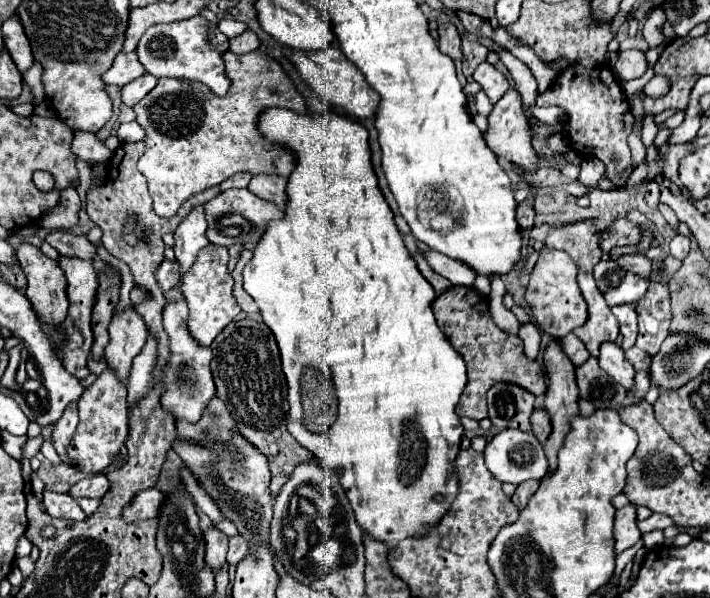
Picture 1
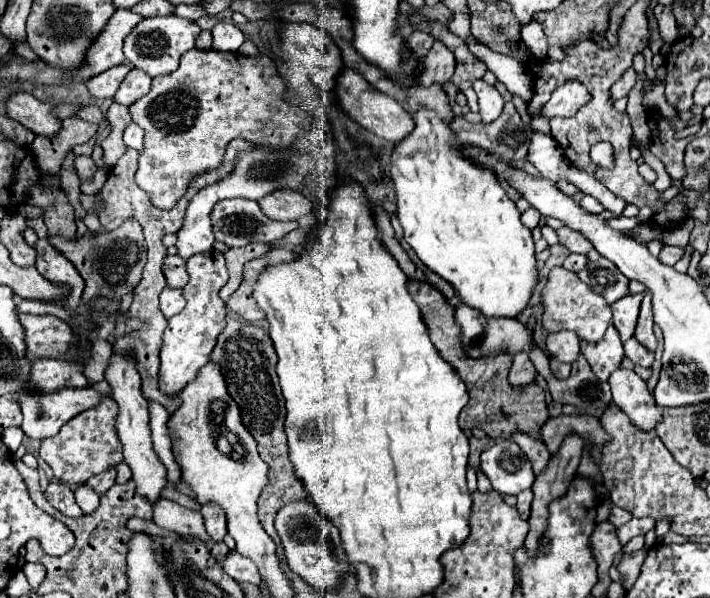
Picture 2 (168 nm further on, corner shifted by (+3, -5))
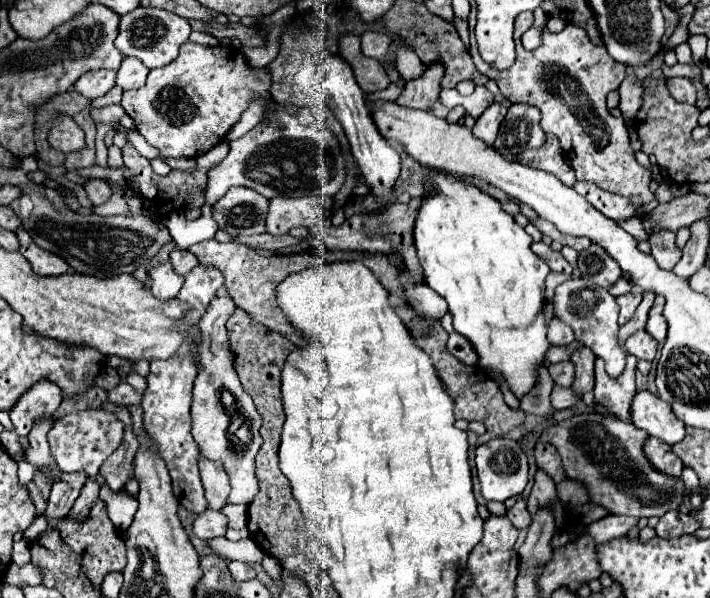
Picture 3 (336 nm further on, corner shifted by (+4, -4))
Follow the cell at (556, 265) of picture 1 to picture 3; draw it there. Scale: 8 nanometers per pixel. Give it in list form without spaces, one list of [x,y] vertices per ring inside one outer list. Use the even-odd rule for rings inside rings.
[[[579,278],[579,280],[567,280],[555,290],[555,316],[569,324],[575,332],[575,340],[579,340],[583,346],[591,348],[595,356],[603,358],[607,364],[607,372],[613,378],[619,378],[625,370],[627,352],[619,344],[619,324],[617,324],[617,302],[605,288],[597,288],[597,284]]]

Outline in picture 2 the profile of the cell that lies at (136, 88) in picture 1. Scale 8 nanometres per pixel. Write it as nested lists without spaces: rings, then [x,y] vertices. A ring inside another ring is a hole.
[[[132,69],[126,79],[122,81],[122,85],[118,87],[116,95],[114,95],[114,101],[120,103],[120,105],[132,105],[134,101],[138,101],[140,97],[144,97],[148,91],[150,91],[150,77],[140,71],[140,69]]]

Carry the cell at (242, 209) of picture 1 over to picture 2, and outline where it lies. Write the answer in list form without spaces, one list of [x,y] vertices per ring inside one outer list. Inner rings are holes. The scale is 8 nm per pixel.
[[[224,199],[224,201],[218,201],[218,205],[214,205],[212,213],[210,213],[210,219],[212,219],[212,231],[214,231],[214,237],[216,241],[224,243],[228,249],[232,247],[244,247],[248,243],[254,243],[254,241],[260,241],[260,243],[272,243],[276,239],[282,239],[286,233],[294,231],[299,227],[297,221],[274,221],[270,217],[266,217],[258,203],[256,201],[250,201],[250,199]]]

